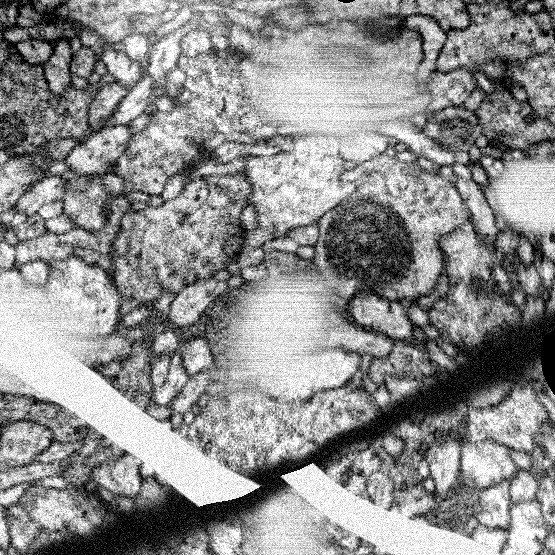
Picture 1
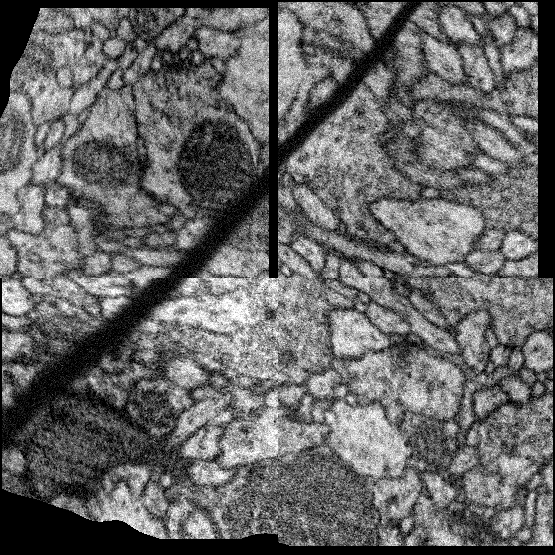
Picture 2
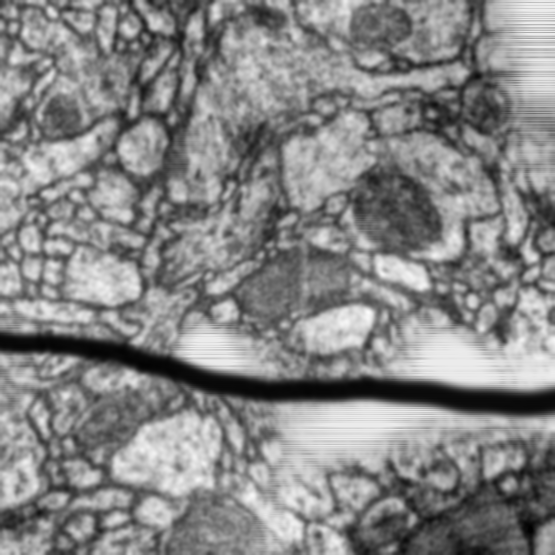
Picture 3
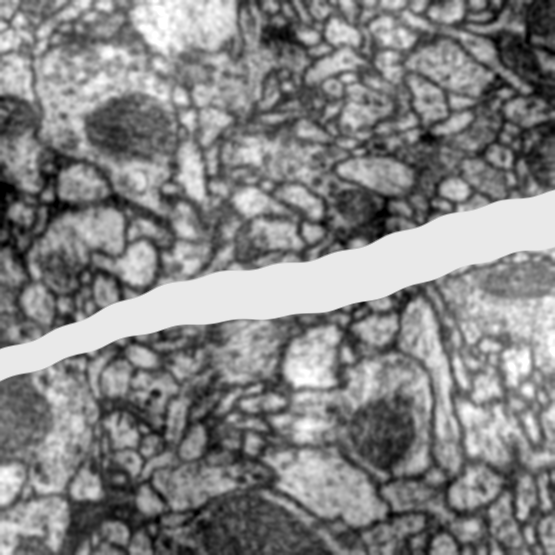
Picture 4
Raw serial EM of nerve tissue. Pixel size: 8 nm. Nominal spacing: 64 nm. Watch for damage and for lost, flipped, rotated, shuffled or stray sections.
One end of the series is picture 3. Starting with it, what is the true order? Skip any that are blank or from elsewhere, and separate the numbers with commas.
3, 1, 2, 4

